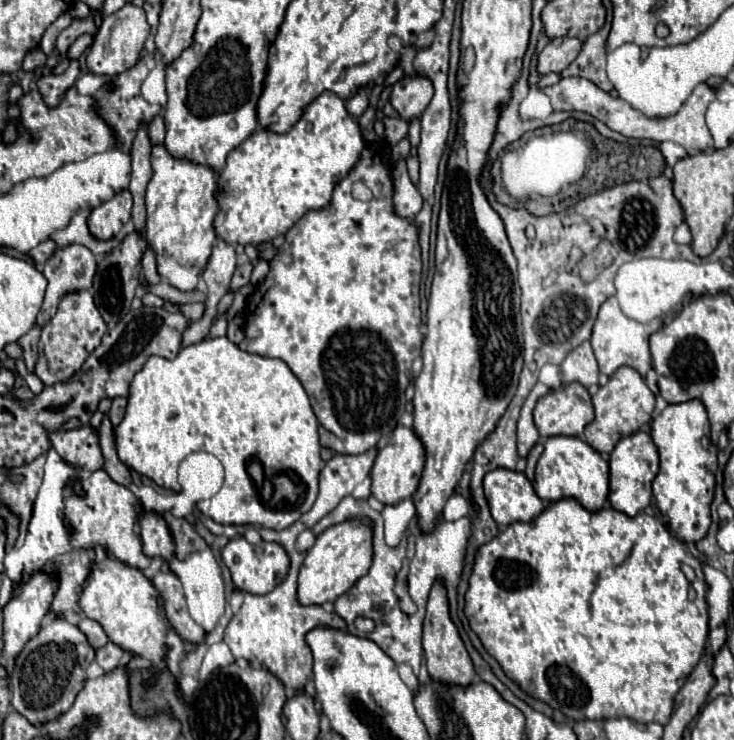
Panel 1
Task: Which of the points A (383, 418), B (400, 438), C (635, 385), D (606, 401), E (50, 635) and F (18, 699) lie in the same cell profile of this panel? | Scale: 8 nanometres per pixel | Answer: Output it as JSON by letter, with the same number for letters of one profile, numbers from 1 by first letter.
{"A":1,"B":2,"C":3,"D":3,"E":4,"F":4}

